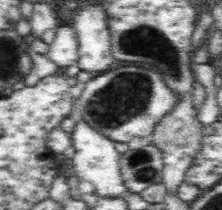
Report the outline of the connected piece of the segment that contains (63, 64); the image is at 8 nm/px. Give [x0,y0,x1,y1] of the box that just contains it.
[43,24,79,71]

